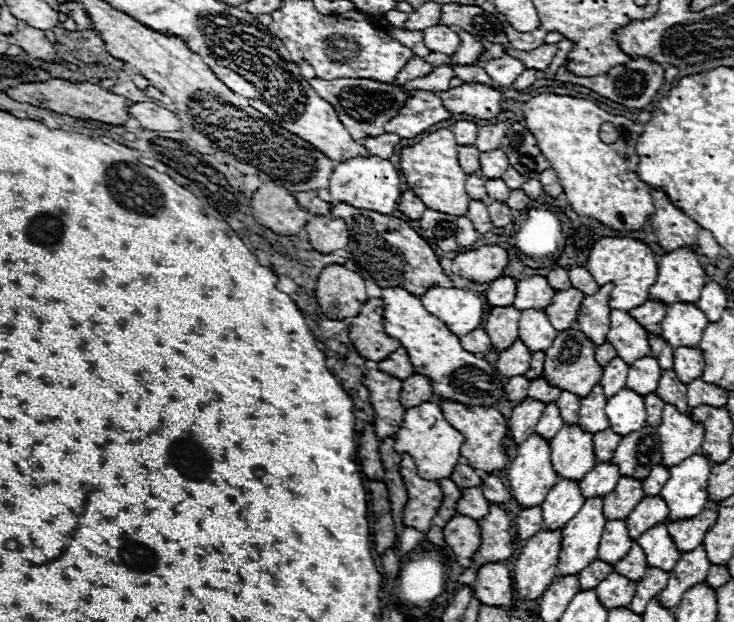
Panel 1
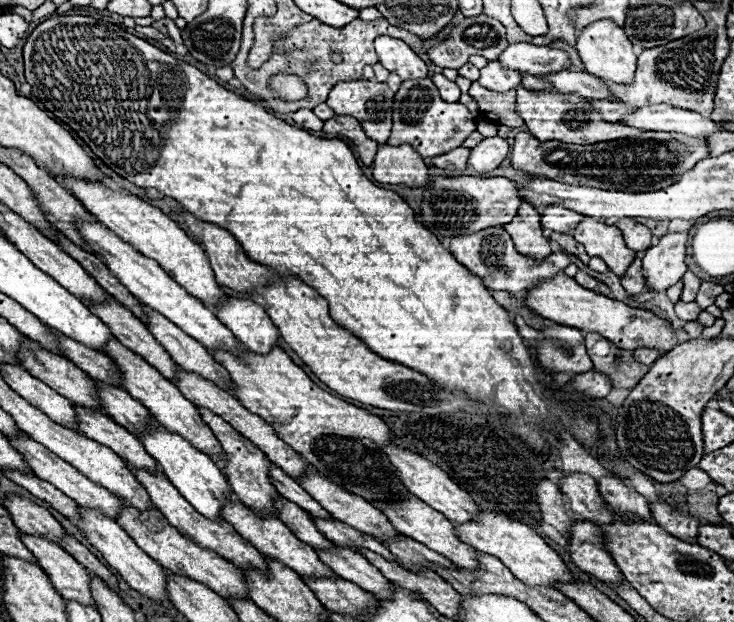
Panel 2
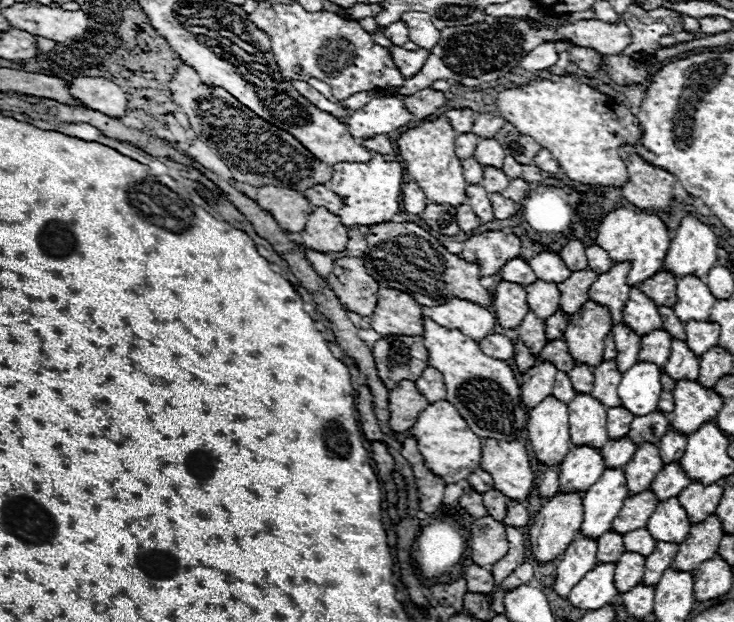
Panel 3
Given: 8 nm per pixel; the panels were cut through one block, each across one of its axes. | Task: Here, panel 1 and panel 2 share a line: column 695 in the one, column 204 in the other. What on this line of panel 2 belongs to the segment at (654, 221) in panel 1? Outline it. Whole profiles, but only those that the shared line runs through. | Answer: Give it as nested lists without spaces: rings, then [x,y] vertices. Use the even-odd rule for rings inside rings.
[[[198,220],[198,226],[202,228],[202,246],[210,264],[212,264],[212,270],[216,274],[218,284],[228,286],[228,288],[238,290],[238,292],[252,292],[256,286],[264,286],[266,282],[272,280],[272,276],[274,276],[272,270],[268,266],[262,266],[262,264],[250,260],[244,254],[240,242],[228,230],[224,230],[224,228],[216,226],[216,224],[202,222],[202,220]]]

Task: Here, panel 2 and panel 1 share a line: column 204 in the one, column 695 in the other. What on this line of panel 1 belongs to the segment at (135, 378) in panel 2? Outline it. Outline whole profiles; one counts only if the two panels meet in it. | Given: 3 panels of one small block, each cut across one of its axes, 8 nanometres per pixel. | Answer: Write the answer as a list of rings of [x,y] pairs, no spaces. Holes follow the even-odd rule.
[[[670,404],[664,406],[662,422],[656,430],[660,436],[662,464],[666,468],[680,464],[688,456],[696,454],[702,446],[704,428],[700,424],[694,424],[686,414],[680,414]]]

